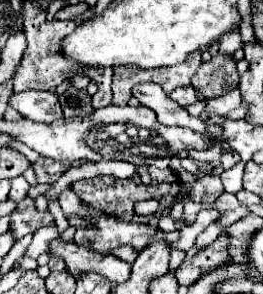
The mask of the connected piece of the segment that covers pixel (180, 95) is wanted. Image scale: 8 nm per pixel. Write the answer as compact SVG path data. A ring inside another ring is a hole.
M185 85L185 87L177 87L177 89L171 93L171 97L173 97L173 99L179 103L179 105L183 105L183 107L197 103L197 97L195 97L195 89L193 89L191 85Z

